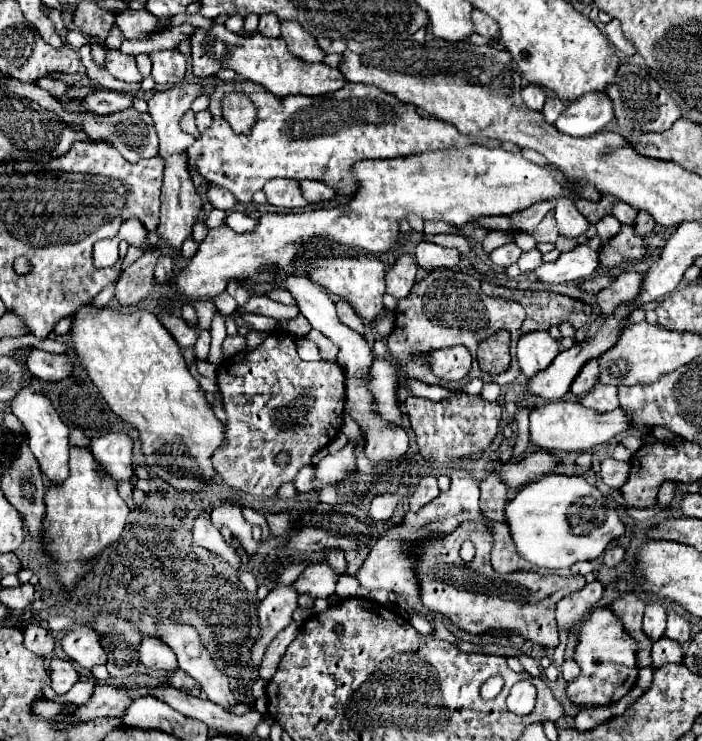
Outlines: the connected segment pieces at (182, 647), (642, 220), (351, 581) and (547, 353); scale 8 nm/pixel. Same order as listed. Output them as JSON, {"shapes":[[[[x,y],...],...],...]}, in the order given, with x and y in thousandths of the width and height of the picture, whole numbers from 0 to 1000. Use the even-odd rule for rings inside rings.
{"shapes":[[[[225,835],[225,843],[228,843],[225,860],[228,860],[228,862],[231,862],[231,865],[234,865],[234,868],[251,881],[251,887],[254,887],[254,897],[256,897],[271,914],[276,914],[276,916],[288,924],[288,930],[291,930],[291,935],[296,938],[296,943],[305,946],[308,951],[313,951],[313,954],[322,957],[322,960],[328,960],[330,954],[336,954],[339,946],[336,946],[333,935],[328,933],[325,914],[322,914],[316,906],[311,906],[311,903],[305,900],[305,895],[302,895],[296,879],[293,879],[293,876],[288,873],[288,868],[285,868],[282,854],[279,854],[274,846],[268,846],[268,843],[256,843],[256,841],[251,841],[248,835]]],[[[909,287],[906,298],[903,298],[903,312],[906,317],[912,317],[915,323],[920,323],[932,309],[932,296],[926,290],[917,290],[917,287]]],[[[491,773],[480,784],[477,802],[489,810],[506,804],[510,794],[510,784]]],[[[781,447],[746,449],[735,466],[738,493],[749,509],[758,509],[766,501],[778,498],[795,476],[798,476],[798,463],[786,457]]]]}

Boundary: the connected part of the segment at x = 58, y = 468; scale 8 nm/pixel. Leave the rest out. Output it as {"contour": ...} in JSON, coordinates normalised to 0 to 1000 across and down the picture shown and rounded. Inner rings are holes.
{"contour":[[[37,468],[37,471],[20,471],[17,474],[17,482],[28,490],[31,495],[31,522],[28,528],[23,530],[23,536],[17,538],[14,549],[17,549],[17,557],[31,568],[37,584],[40,584],[40,598],[43,598],[43,606],[46,611],[51,614],[54,625],[57,625],[57,633],[60,638],[71,646],[71,649],[91,649],[97,644],[97,606],[100,606],[100,598],[97,598],[97,576],[85,568],[83,557],[77,555],[77,547],[74,541],[51,528],[46,522],[46,503],[40,501],[40,493],[37,493],[37,482],[43,479],[46,468]]]}

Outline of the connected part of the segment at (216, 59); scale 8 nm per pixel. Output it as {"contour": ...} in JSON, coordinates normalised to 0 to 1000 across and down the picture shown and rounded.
{"contour":[[[302,31],[299,39],[279,36],[274,50],[274,96],[279,104],[305,104],[313,93],[333,93],[339,101],[345,101],[353,109],[376,115],[382,123],[387,123],[396,131],[407,128],[462,128],[481,123],[493,115],[490,101],[484,93],[462,90],[442,90],[430,80],[422,80],[402,50],[376,50],[370,45],[362,47],[339,47],[322,39],[322,34]]]}

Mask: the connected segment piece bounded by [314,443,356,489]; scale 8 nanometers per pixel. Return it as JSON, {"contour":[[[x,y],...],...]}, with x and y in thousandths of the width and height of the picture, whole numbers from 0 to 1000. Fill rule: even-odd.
{"contour":[[[496,598],[484,611],[464,614],[453,625],[453,638],[450,638],[447,657],[456,660],[467,652],[481,652],[481,649],[493,646],[493,641],[501,638],[501,636],[507,636],[507,622],[504,622],[504,614],[501,614],[501,601]]]}

